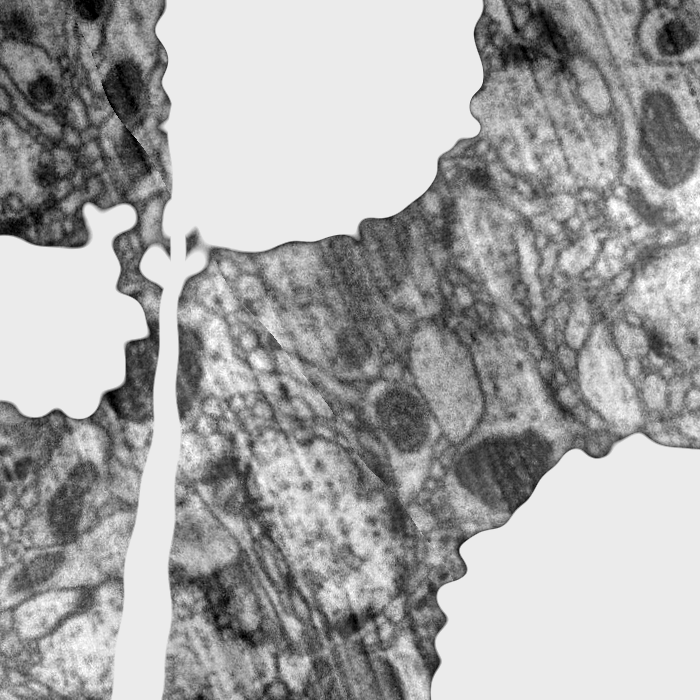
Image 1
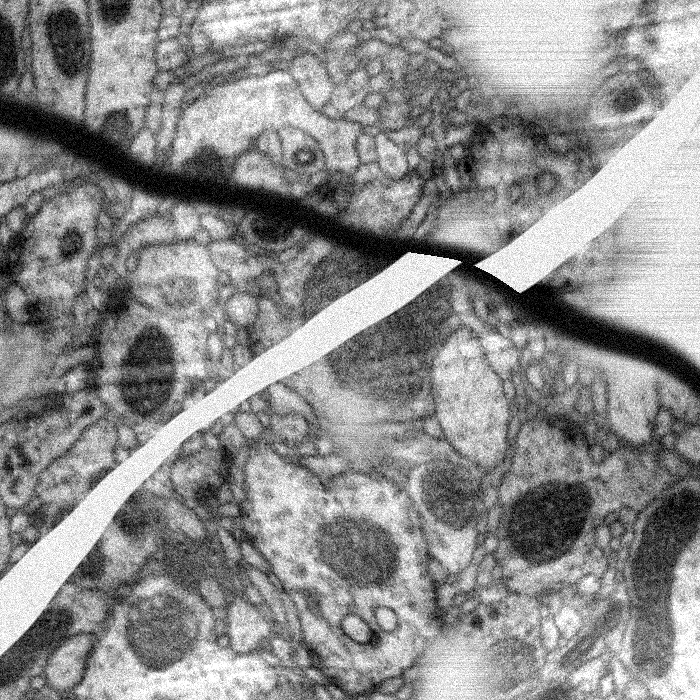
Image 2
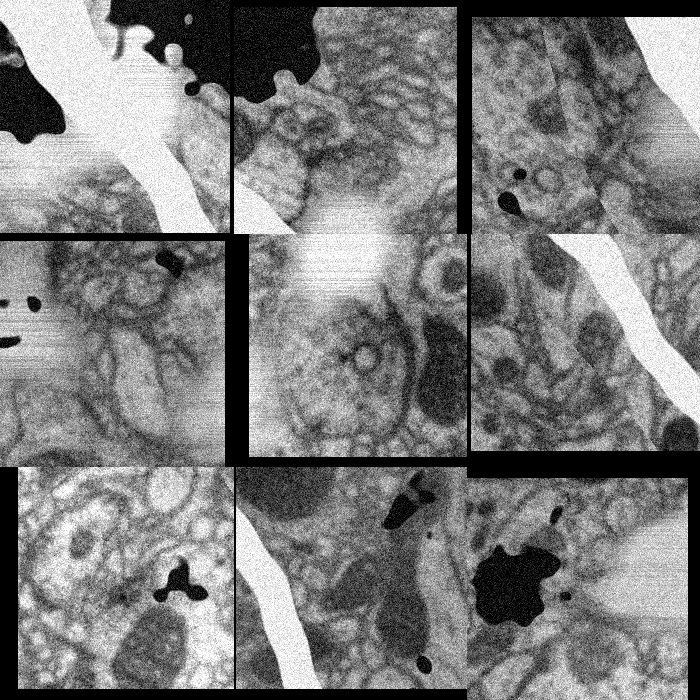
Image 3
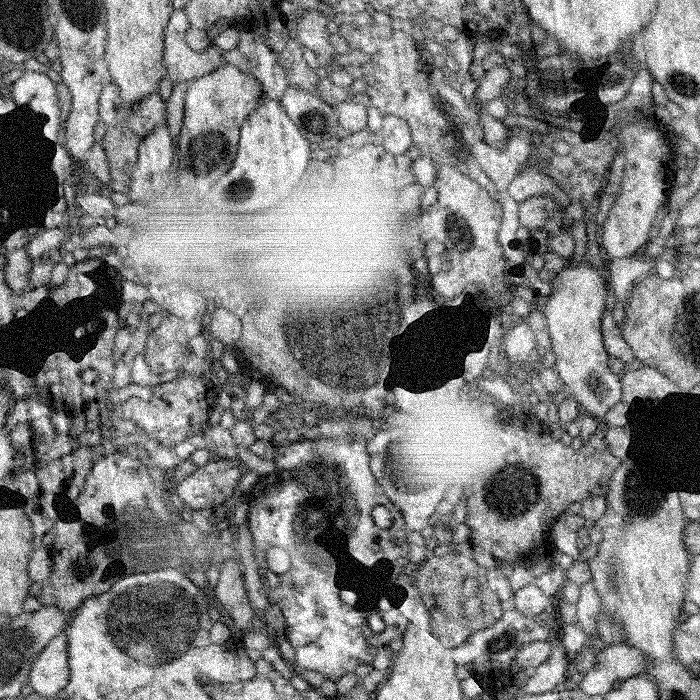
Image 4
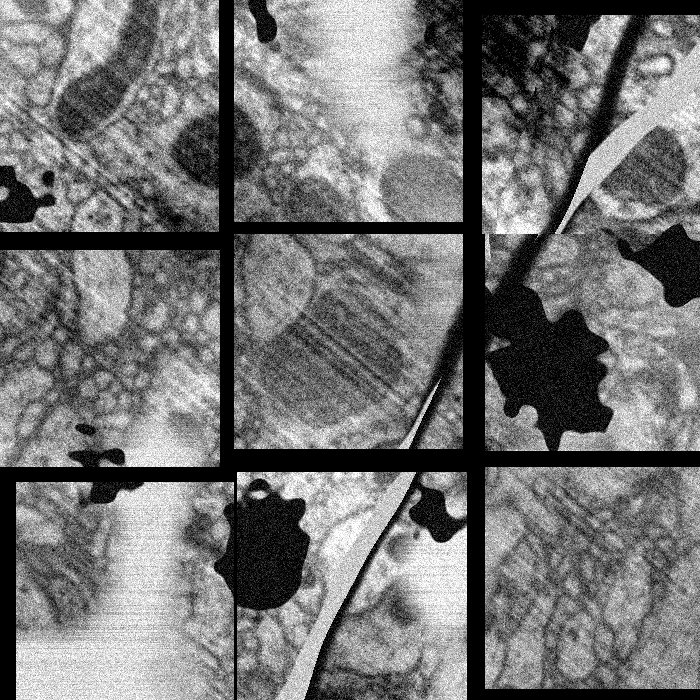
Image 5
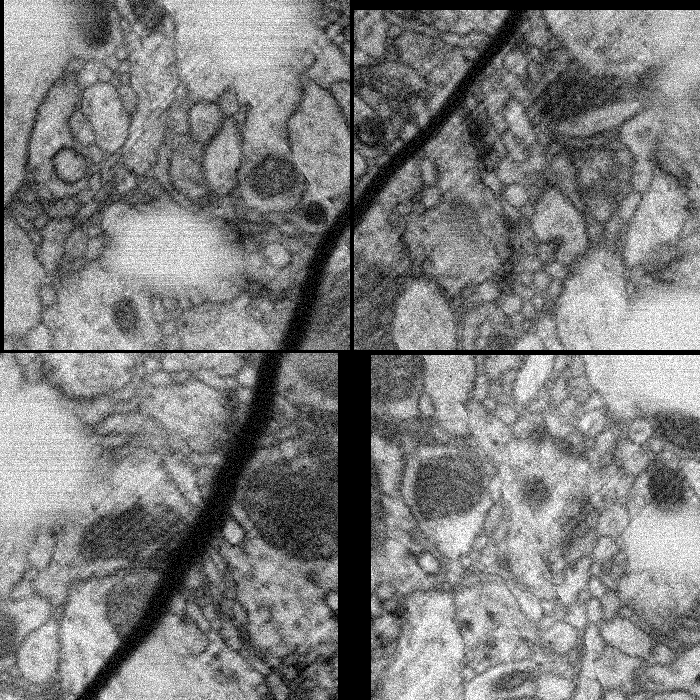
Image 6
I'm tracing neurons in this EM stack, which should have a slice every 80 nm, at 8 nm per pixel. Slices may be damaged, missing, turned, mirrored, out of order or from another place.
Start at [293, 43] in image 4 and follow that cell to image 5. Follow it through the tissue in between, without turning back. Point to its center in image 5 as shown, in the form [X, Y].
[392, 639]

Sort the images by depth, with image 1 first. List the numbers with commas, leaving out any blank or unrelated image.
1, 3, 2, 5, 4, 6

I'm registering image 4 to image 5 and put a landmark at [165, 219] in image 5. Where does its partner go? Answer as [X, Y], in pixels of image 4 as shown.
[536, 415]

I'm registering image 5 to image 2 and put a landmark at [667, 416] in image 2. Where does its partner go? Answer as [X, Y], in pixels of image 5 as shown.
[69, 196]

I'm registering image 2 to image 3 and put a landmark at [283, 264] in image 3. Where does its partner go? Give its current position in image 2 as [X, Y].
[461, 76]

